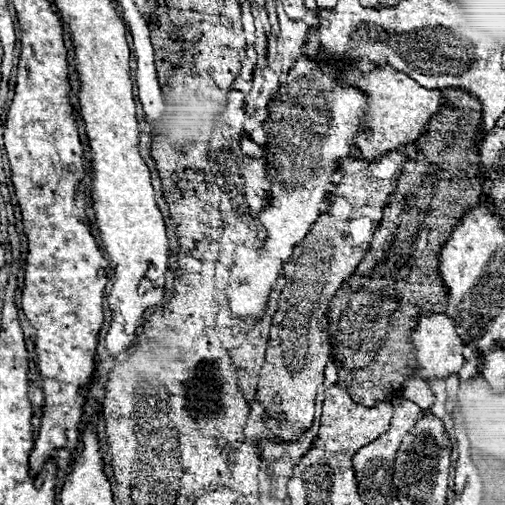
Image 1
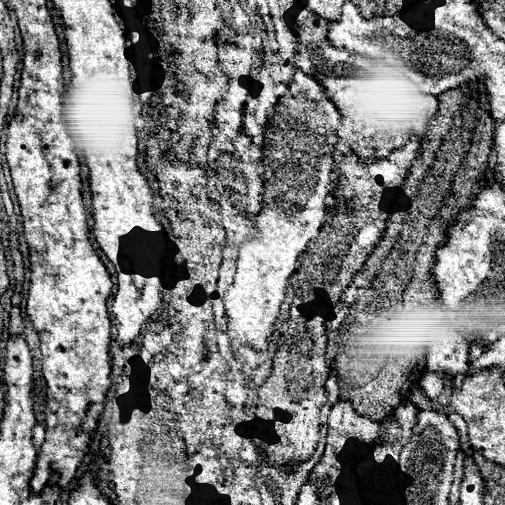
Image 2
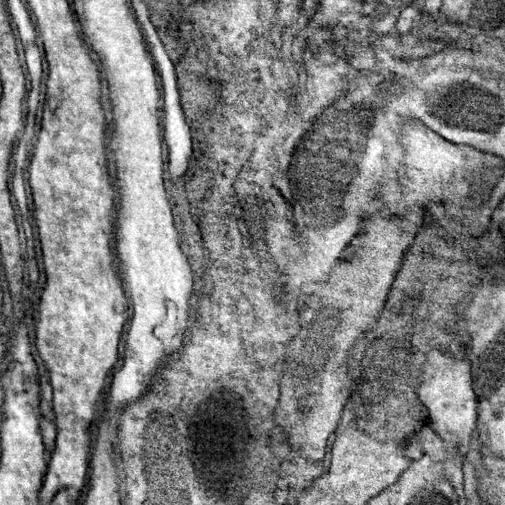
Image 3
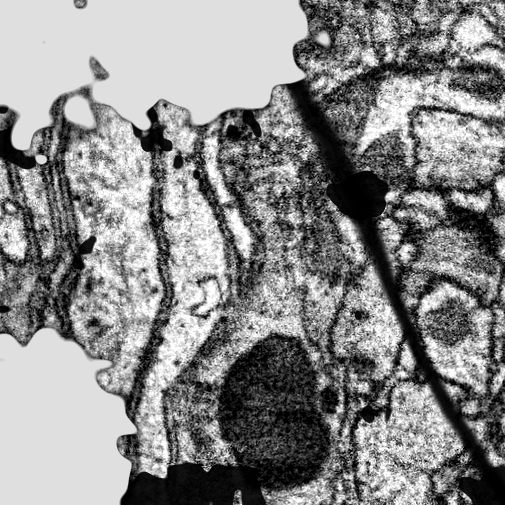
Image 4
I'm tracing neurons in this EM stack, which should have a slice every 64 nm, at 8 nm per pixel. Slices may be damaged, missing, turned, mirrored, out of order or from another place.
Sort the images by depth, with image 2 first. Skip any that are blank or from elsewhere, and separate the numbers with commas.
2, 1, 3, 4

